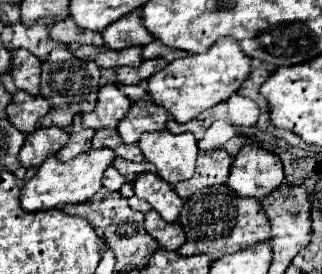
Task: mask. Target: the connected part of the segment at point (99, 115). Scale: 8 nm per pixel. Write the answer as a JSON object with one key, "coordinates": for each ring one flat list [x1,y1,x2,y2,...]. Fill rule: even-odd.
{"coordinates":[[105,84,99,88,99,100,97,106,91,114,83,116,83,126,93,128,93,130,103,130,103,128,117,128,121,118,131,108,131,100,113,84]]}

